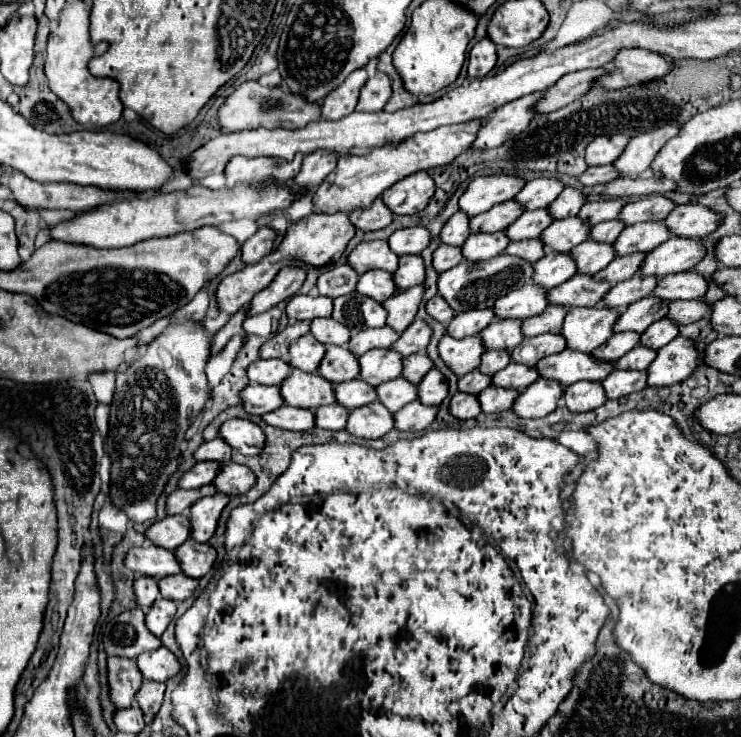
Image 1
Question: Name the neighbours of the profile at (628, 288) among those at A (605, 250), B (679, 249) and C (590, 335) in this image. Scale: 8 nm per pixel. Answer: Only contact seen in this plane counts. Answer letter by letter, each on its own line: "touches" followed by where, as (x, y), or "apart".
A: apart
B: touches (649, 274)
C: touches (611, 307)

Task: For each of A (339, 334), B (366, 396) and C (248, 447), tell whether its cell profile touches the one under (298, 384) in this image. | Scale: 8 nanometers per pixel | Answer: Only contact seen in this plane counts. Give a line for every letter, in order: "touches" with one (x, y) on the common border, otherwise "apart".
A: apart
B: touches (335, 393)
C: apart

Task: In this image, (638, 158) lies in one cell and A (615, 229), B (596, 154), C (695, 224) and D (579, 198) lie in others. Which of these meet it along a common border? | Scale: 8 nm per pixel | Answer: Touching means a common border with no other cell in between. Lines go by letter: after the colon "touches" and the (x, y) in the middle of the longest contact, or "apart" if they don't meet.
A: apart
B: touches (623, 150)
C: apart
D: apart

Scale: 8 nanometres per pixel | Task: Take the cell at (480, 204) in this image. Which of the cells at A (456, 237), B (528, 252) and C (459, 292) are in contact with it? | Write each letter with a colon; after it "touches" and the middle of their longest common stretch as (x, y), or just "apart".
A: touches (465, 212)
B: apart
C: apart

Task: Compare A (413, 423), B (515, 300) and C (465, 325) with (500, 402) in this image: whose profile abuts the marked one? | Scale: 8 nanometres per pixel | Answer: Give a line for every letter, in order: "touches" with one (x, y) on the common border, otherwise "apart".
A: apart
B: apart
C: apart

